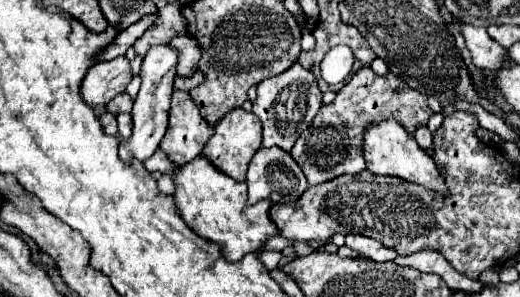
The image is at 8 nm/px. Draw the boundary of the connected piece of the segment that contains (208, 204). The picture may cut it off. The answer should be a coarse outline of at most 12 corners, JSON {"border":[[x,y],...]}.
{"border":[[206,156],[176,168],[172,198],[228,262],[278,234],[272,202]]}

